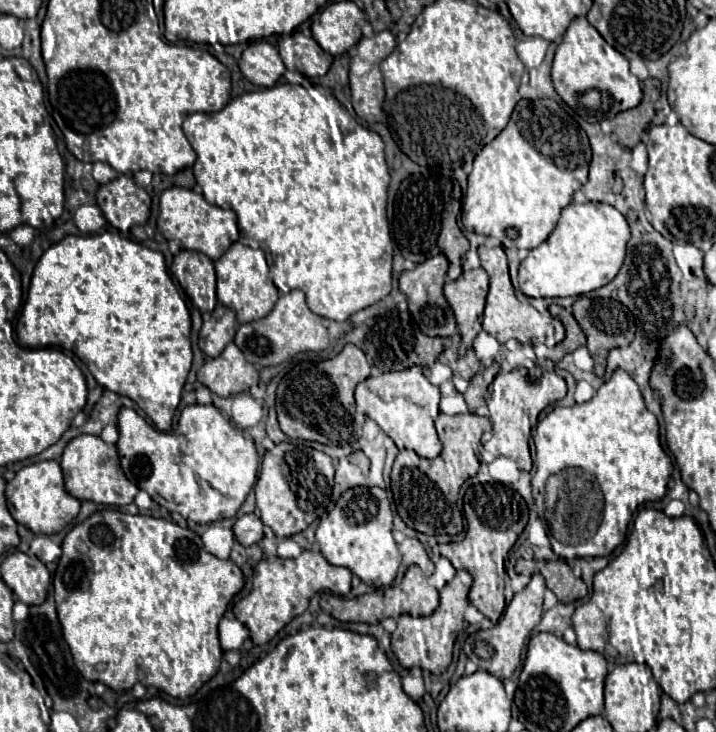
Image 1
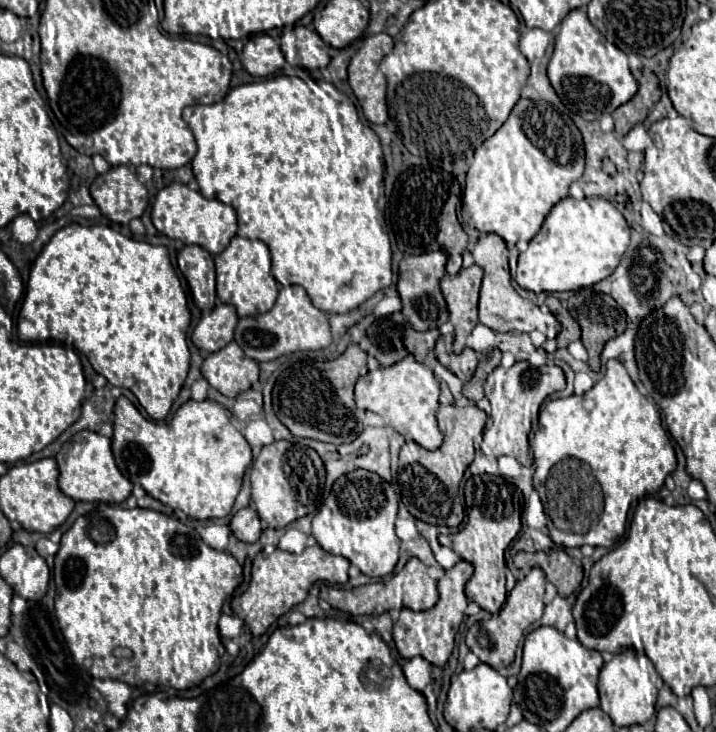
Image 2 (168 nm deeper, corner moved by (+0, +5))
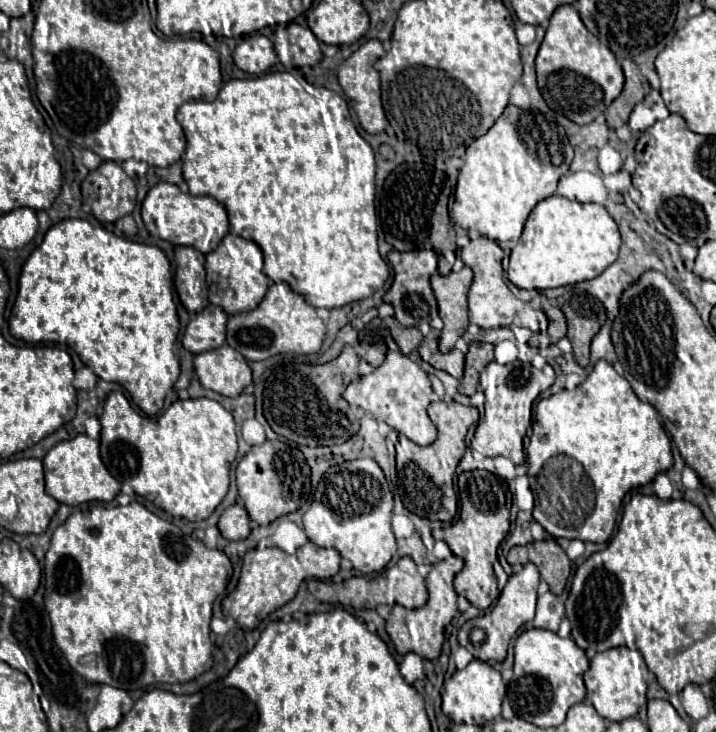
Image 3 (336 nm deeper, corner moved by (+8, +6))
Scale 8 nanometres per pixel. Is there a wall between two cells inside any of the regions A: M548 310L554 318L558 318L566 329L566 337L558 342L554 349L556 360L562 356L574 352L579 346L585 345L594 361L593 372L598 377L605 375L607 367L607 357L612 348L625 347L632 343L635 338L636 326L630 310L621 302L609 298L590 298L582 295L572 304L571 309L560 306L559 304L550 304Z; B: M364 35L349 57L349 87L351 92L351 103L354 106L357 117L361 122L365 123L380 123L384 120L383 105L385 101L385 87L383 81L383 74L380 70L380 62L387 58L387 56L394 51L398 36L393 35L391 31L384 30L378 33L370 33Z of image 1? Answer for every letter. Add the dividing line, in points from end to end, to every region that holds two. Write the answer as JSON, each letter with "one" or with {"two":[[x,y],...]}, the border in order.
{"A":{"two":[[570,309],[573,318],[585,336],[585,344]]},"B":"one"}

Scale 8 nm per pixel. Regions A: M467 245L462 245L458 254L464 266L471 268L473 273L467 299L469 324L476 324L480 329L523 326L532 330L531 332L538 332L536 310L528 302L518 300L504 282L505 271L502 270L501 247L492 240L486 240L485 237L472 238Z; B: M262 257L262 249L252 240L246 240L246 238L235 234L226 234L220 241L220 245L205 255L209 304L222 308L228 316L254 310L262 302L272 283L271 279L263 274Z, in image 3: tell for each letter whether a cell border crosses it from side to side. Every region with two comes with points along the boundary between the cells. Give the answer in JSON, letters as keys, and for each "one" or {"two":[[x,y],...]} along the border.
{"A":"one","B":"one"}

